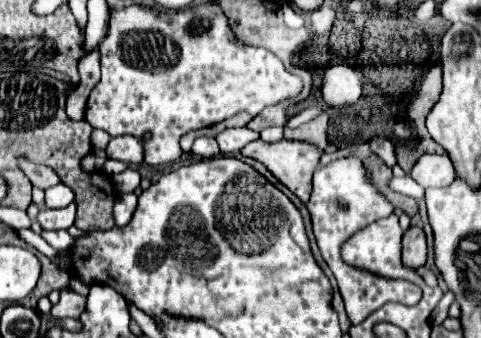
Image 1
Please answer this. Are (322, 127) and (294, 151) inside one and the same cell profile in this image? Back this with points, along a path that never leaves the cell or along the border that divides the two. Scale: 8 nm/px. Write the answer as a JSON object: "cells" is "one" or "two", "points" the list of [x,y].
{"cells":"two","points":[[284,138],[297,141],[303,140],[306,142],[311,142],[312,144],[318,146],[320,150],[324,151]]}

